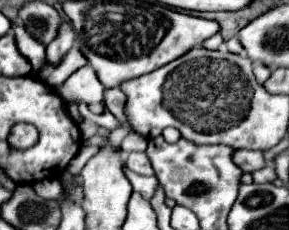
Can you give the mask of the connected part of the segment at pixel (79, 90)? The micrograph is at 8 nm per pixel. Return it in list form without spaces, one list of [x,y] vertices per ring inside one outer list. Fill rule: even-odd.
[[[84,66],[76,70],[60,88],[54,88],[60,98],[70,104],[70,102],[86,102],[86,104],[96,104],[102,102],[104,88],[100,86],[100,80],[96,78],[96,72],[90,66]]]

